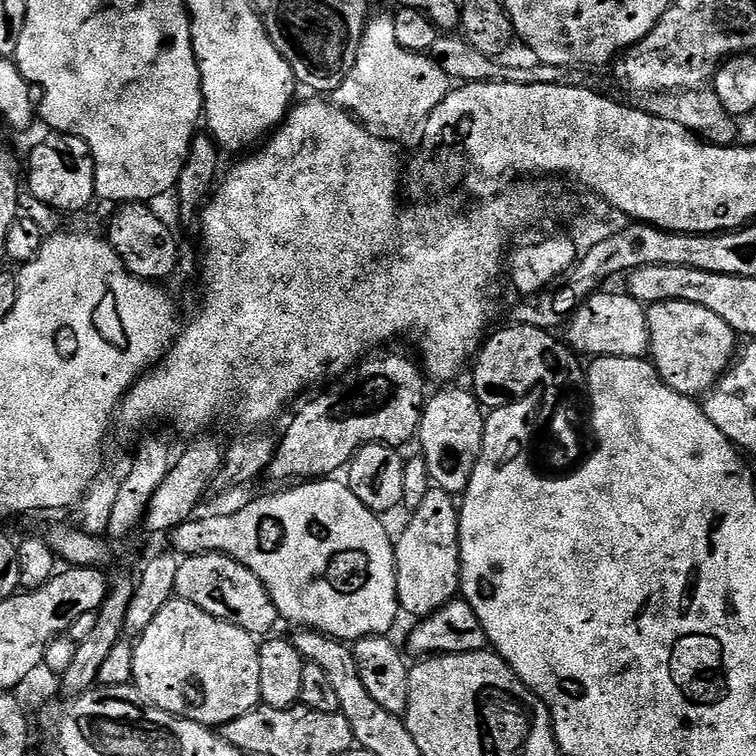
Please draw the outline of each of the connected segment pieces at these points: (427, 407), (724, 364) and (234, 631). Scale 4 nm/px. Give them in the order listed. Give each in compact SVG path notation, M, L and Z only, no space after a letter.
M456 386L441 387L444 388L441 392L433 396L431 393L427 397L420 419L418 452L424 457L426 470L430 470L430 478L435 487L451 494L462 494L470 486L474 466L478 466L478 458L482 454L486 412L467 387L452 387Z
M658 302L651 305L647 313L650 360L656 365L656 373L662 378L662 382L666 382L670 390L683 396L700 398L711 392L713 386L732 367L738 355L738 333L730 326L726 326L726 322L718 318L718 314L706 310L706 306L694 306L694 302Z
M173 598L135 641L131 683L153 708L199 724L219 726L260 703L257 637L198 610L194 602Z

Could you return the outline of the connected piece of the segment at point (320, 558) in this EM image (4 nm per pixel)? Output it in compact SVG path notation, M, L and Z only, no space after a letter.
M309 479L297 483L297 488L288 488L273 496L260 496L242 505L237 512L190 519L171 532L171 547L181 557L221 552L254 570L280 611L281 621L289 620L292 624L300 624L296 626L345 642L391 633L396 615L402 612L398 598L394 536L384 529L380 521L383 519L362 506L347 483L338 479Z

